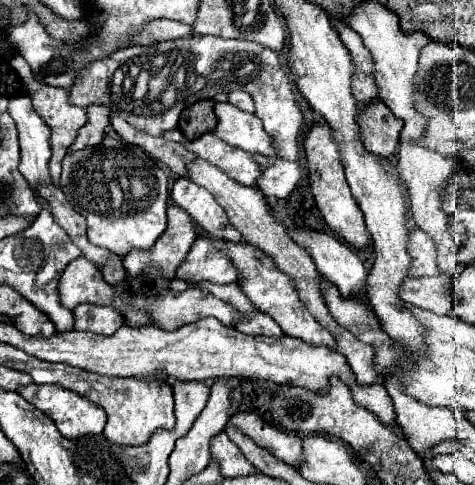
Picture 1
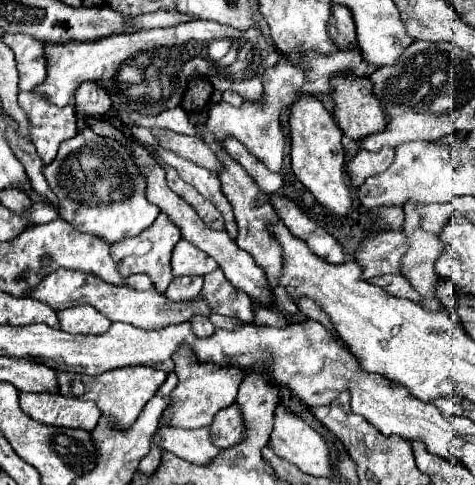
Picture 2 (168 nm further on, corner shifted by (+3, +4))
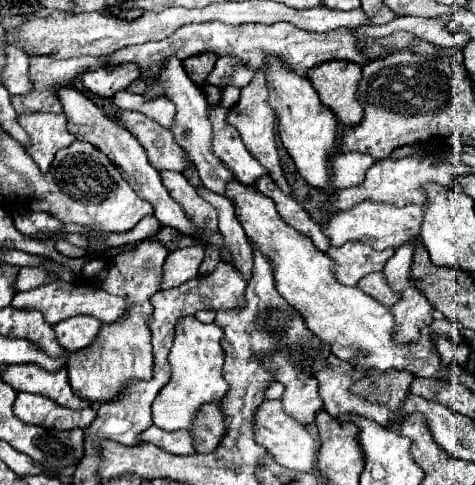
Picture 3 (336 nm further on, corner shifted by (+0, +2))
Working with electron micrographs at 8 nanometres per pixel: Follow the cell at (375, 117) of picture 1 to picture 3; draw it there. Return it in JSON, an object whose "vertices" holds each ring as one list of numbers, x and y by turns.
{"vertices":[[330,60,308,70,308,78,314,84,320,100,348,128,360,124,364,112,356,100,360,76,362,66,346,60]]}

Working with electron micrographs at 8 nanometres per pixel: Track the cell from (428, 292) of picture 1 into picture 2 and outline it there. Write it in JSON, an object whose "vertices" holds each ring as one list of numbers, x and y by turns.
{"vertices":[[385,274,385,276,377,276,373,280,369,280,377,286,381,286,385,292,393,294,393,296,399,296,399,298,407,298,407,300,413,300,413,302,421,302,419,294,411,288,409,280,405,280,401,274]]}

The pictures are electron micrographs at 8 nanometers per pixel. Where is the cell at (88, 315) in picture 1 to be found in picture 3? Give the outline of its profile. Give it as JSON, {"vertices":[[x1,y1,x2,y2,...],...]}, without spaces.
{"vertices":[[72,316,60,324,54,326,56,338,64,350,82,350,90,346,90,342,96,340,100,328,104,324,96,320,94,316]]}

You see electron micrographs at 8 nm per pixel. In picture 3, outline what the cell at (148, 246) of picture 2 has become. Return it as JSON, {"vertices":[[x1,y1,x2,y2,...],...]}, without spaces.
{"vertices":[[146,238,134,244,134,248,120,252,108,260,110,262,108,278,100,286,110,294,128,298,128,316,124,316,116,324,102,326,98,338,90,346,78,350,76,356,72,356,72,362,68,364,68,378,74,394,80,396,82,400,88,400,90,404,112,402,120,398,120,394,130,382,150,380,154,376,152,372,154,360,152,360,152,344,150,344,152,332,148,328,148,320,154,312,150,298,156,292,160,292,162,270,168,254,170,250,162,242,154,238]]}

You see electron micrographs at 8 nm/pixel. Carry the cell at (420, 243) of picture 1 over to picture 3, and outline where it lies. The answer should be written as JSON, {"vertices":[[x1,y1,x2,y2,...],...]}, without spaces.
{"vertices":[[346,242,342,248,330,246,326,254,336,262,336,278,346,286,356,286,360,278,382,272,384,264,394,254,394,248,378,252,364,242]]}

